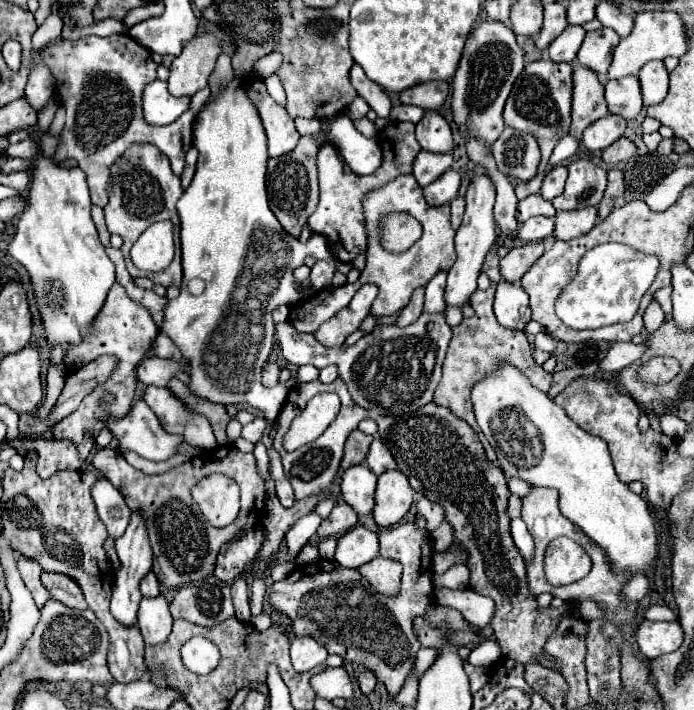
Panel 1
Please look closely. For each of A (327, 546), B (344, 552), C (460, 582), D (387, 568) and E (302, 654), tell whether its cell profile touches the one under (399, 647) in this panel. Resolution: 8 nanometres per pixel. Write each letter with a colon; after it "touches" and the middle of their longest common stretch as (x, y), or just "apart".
A: touches (327, 558)
B: touches (345, 567)
C: touches (432, 580)
D: touches (376, 588)
E: touches (314, 639)

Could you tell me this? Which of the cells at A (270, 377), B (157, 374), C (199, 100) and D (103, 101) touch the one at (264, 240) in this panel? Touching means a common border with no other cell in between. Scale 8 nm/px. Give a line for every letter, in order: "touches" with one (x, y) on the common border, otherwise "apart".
A: touches (260, 378)
B: touches (187, 361)
C: touches (203, 107)
D: touches (192, 129)

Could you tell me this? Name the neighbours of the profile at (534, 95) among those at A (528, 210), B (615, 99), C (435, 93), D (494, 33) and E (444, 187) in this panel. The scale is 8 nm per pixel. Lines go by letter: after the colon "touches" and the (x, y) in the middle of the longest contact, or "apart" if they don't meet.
A: touches (529, 195)
B: apart
C: apart
D: touches (509, 93)
E: apart

